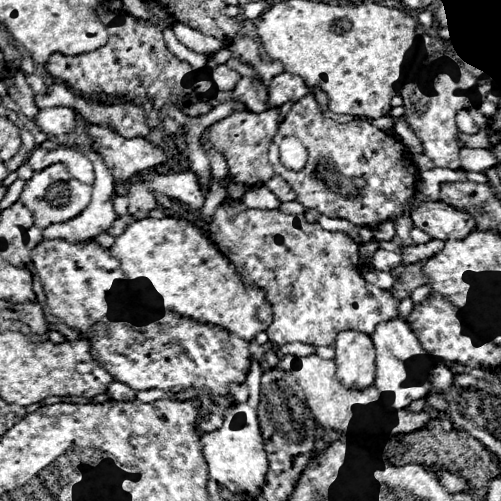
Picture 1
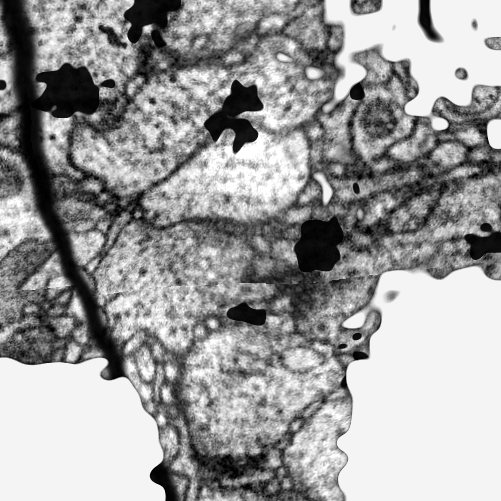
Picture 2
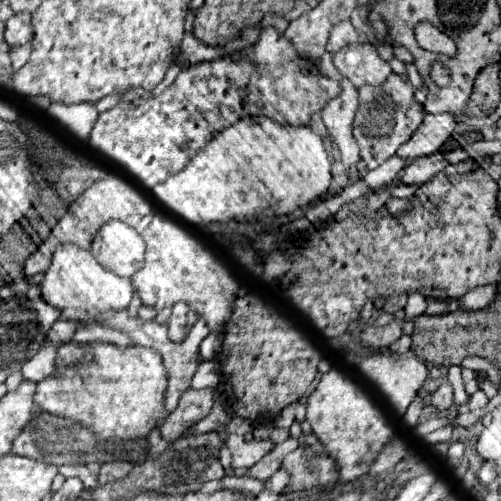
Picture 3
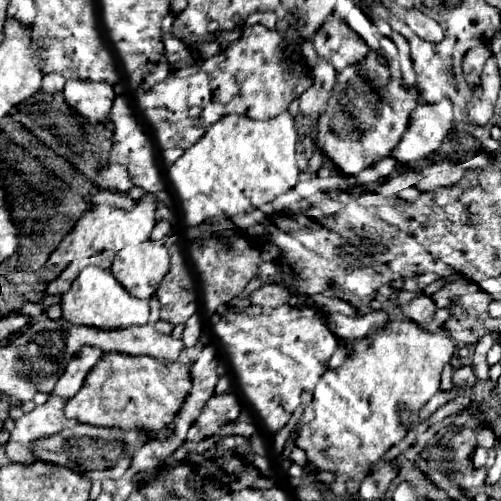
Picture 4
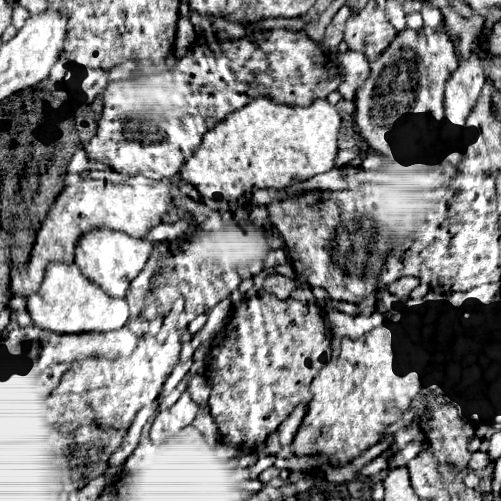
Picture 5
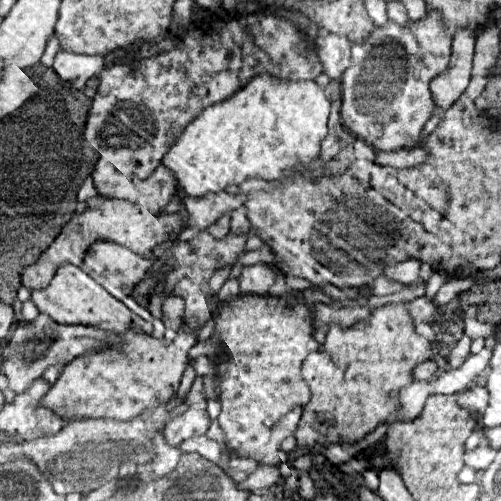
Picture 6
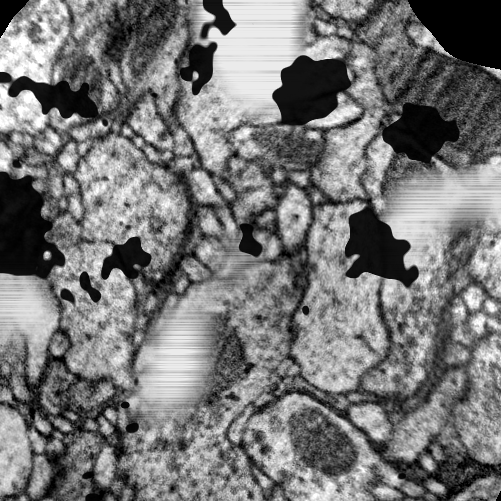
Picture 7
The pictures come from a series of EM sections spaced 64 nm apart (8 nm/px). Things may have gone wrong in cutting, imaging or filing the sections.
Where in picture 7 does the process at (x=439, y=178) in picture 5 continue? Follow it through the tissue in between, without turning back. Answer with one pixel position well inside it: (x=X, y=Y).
(x=238, y=426)

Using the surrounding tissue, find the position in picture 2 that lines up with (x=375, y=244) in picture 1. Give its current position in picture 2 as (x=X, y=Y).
(x=161, y=370)

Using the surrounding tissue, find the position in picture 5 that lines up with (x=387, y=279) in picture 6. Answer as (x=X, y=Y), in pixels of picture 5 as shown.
(x=390, y=291)

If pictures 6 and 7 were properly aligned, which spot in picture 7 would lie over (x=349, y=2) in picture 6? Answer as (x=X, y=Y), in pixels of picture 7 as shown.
(x=410, y=460)

